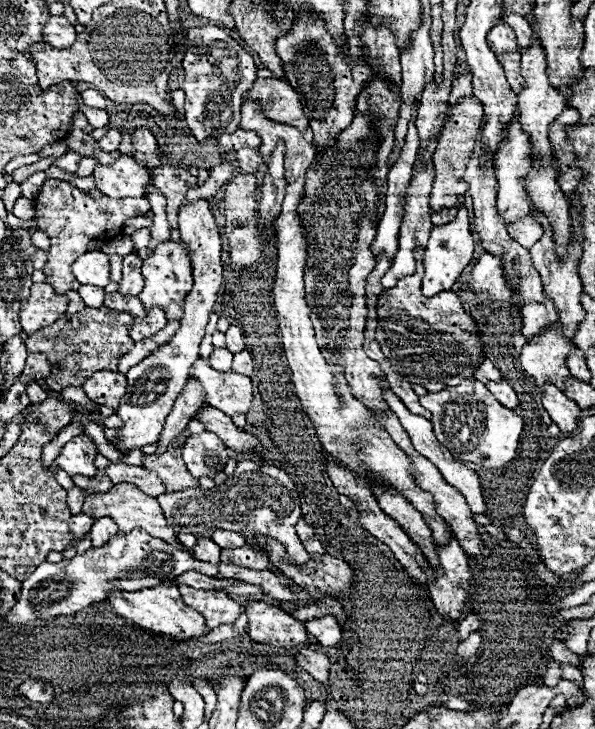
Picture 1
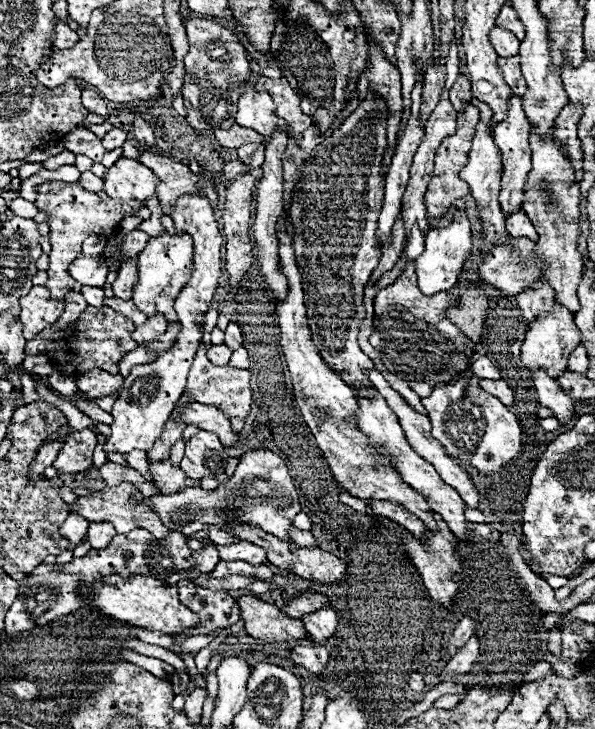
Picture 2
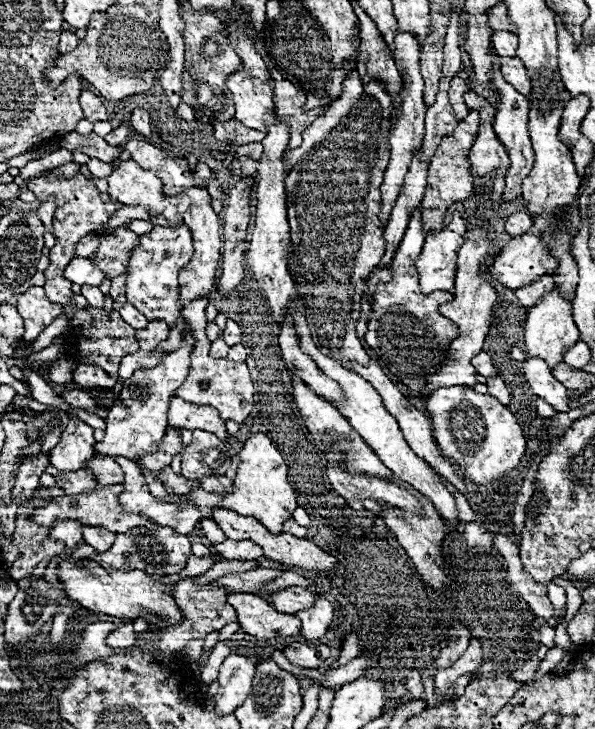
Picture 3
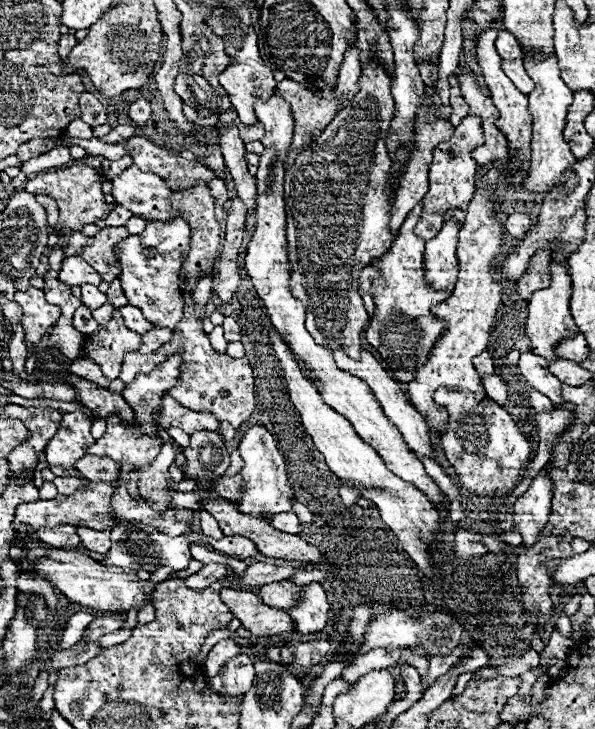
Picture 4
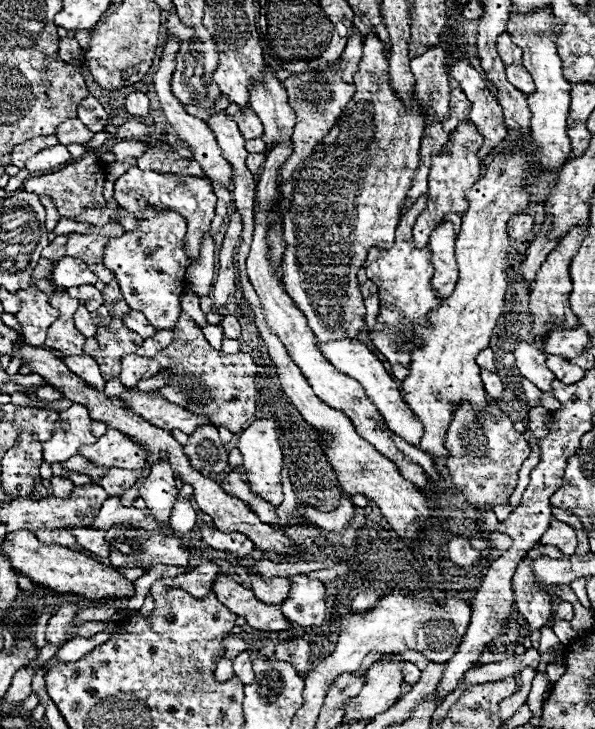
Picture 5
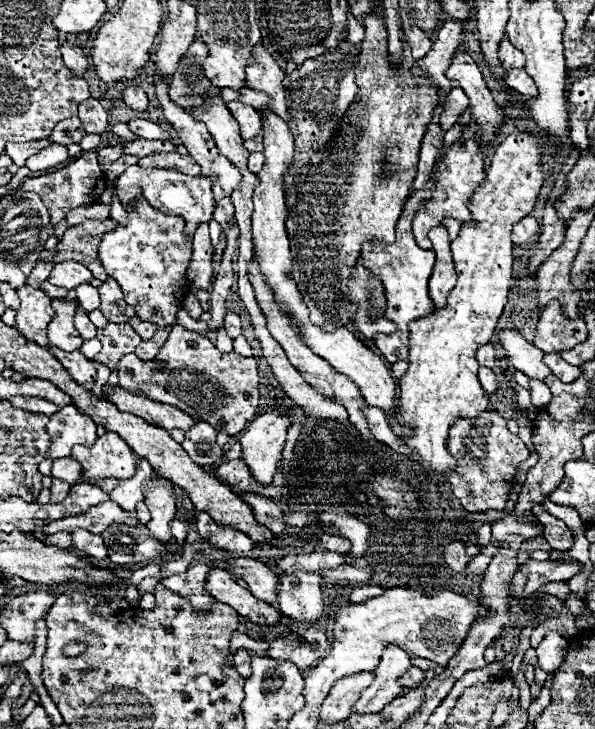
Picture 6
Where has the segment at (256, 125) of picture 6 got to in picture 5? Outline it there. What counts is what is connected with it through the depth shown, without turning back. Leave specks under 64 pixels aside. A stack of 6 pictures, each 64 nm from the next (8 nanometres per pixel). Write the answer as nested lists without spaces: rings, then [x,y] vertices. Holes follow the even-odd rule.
[[[230,104],[224,112],[226,112],[226,116],[232,116],[236,120],[236,124],[246,140],[254,140],[254,138],[262,136],[262,122],[252,110],[246,110],[242,114],[242,110],[236,104]]]

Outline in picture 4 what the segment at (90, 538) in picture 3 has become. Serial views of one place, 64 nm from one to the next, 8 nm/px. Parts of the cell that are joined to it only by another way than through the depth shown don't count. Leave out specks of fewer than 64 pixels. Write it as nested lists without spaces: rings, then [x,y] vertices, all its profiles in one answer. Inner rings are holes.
[[[78,528],[78,536],[88,550],[106,554],[110,548],[110,532],[108,530],[92,530],[92,528]]]

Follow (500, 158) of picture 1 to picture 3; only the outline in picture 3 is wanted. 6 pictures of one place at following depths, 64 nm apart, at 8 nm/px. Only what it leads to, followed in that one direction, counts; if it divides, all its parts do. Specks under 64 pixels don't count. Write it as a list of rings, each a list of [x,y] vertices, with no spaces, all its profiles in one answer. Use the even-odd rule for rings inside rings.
[[[494,54],[494,70],[492,70],[492,84],[498,88],[498,98],[500,98],[500,104],[498,104],[498,114],[494,118],[494,132],[498,136],[498,140],[504,144],[506,152],[508,152],[508,158],[510,158],[510,168],[508,168],[508,174],[506,174],[506,186],[504,186],[504,194],[502,194],[502,200],[504,202],[512,202],[520,196],[520,186],[522,186],[522,180],[524,176],[528,176],[528,172],[532,170],[532,164],[534,164],[534,152],[530,148],[530,136],[528,136],[528,98],[518,94],[500,74],[500,68],[498,68],[498,56]]]

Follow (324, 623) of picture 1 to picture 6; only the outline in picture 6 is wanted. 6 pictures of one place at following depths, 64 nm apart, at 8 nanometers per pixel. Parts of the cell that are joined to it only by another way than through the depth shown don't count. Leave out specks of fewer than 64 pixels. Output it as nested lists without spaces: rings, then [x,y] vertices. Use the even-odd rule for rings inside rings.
[[[292,572],[280,576],[280,612],[298,622],[318,622],[322,618],[322,590],[318,572]]]

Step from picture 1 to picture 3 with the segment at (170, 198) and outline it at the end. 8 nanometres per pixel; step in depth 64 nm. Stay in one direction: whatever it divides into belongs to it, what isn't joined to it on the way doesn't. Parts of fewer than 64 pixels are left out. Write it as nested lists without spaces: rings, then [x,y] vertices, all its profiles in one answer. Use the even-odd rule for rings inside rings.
[[[132,138],[124,144],[124,148],[132,152],[132,160],[136,160],[142,168],[156,172],[166,196],[176,196],[192,186],[200,186],[206,178],[212,178],[212,170],[206,170],[204,164],[198,164],[196,172],[192,172],[186,160],[172,158],[162,148],[156,148],[146,140]]]

